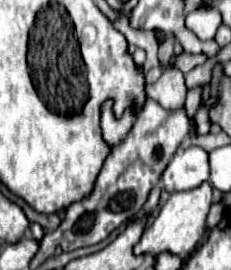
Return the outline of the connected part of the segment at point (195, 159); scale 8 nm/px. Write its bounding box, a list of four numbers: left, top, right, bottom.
[162,147,210,193]

